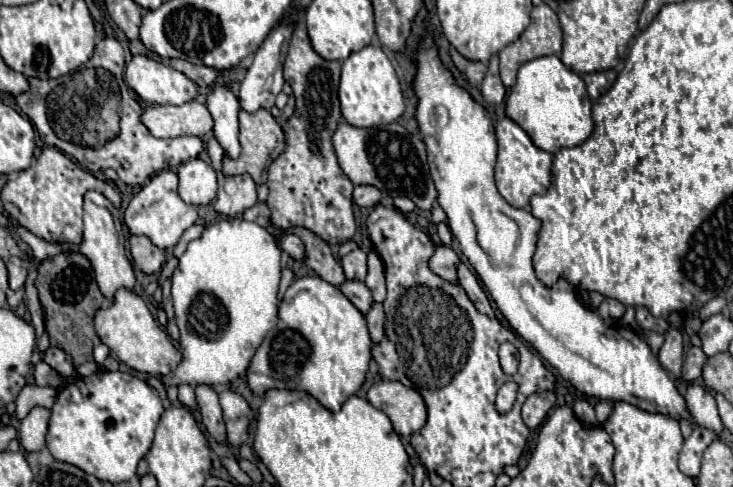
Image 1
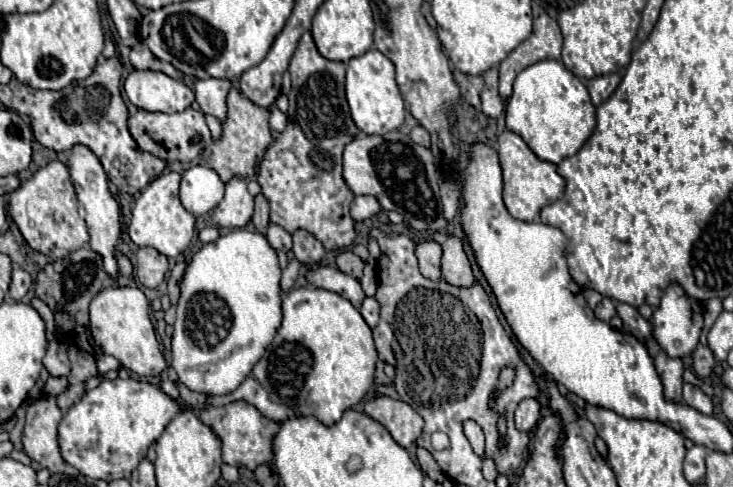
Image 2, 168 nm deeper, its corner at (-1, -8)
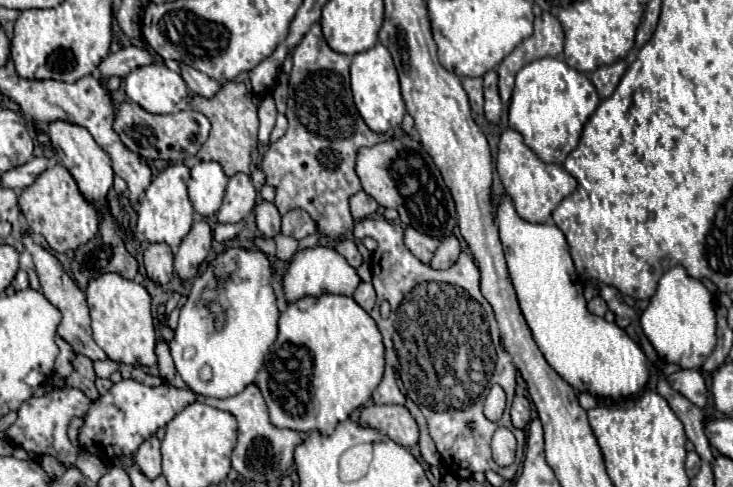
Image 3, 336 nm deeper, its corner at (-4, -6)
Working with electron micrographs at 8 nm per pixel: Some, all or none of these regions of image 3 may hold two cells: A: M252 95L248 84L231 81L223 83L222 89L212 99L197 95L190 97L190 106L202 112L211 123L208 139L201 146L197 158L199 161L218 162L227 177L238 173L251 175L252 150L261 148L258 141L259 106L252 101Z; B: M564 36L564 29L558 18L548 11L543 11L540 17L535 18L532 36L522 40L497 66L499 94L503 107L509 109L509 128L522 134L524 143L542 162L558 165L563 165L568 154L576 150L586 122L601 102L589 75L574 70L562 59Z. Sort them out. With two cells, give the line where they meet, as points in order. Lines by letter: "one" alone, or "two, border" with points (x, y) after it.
A: one
B: two, border (561, 58), (558, 56), (546, 56), (527, 62), (514, 76), (508, 107)

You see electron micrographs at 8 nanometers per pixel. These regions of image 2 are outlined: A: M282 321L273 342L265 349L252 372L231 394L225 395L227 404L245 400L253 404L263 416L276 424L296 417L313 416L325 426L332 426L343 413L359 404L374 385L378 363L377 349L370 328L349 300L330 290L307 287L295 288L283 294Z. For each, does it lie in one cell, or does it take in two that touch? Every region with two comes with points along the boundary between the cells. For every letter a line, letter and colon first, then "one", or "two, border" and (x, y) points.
A: one

